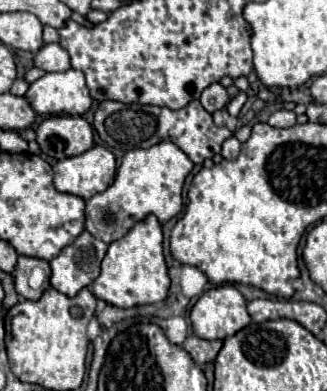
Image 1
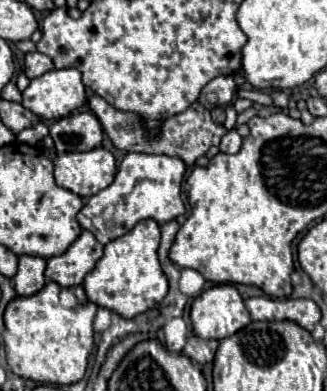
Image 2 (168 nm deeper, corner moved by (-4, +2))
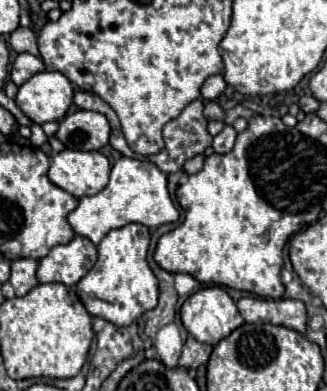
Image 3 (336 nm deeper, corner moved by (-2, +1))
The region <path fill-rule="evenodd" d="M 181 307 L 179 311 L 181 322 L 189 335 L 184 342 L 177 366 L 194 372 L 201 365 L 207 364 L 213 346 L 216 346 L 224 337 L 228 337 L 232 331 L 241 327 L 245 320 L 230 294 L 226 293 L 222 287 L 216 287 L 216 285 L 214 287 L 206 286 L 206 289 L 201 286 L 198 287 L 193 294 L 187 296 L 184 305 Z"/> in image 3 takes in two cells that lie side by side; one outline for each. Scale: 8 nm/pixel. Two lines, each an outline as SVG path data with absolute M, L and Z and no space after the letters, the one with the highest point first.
M201 286L187 296L184 305L179 311L183 327L186 328L189 336L194 337L201 343L208 343L216 346L221 339L228 337L232 331L241 327L245 323L244 317L240 313L236 302L232 300L230 294L226 293L222 287L207 287L203 289Z
M188 335L188 339L184 342L183 351L177 366L194 372L201 365L207 364L212 350L213 345L201 343L201 341L197 341L194 337Z

